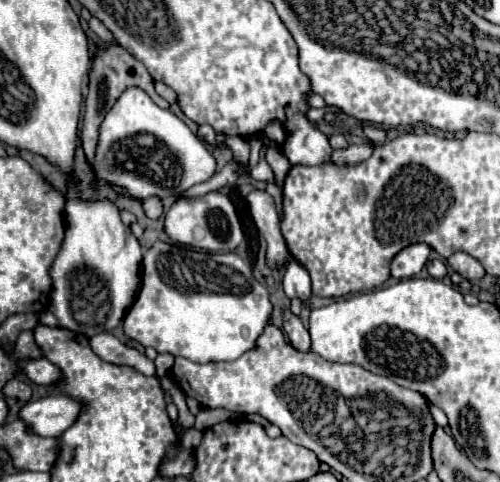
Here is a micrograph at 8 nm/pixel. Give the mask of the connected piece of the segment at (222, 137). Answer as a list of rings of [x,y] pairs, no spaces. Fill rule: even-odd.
[[[222,133],[216,135],[219,142],[226,142],[226,145],[232,149],[233,159],[243,167],[243,174],[250,176],[250,169],[248,166],[250,145],[248,140],[241,136],[229,136]]]

